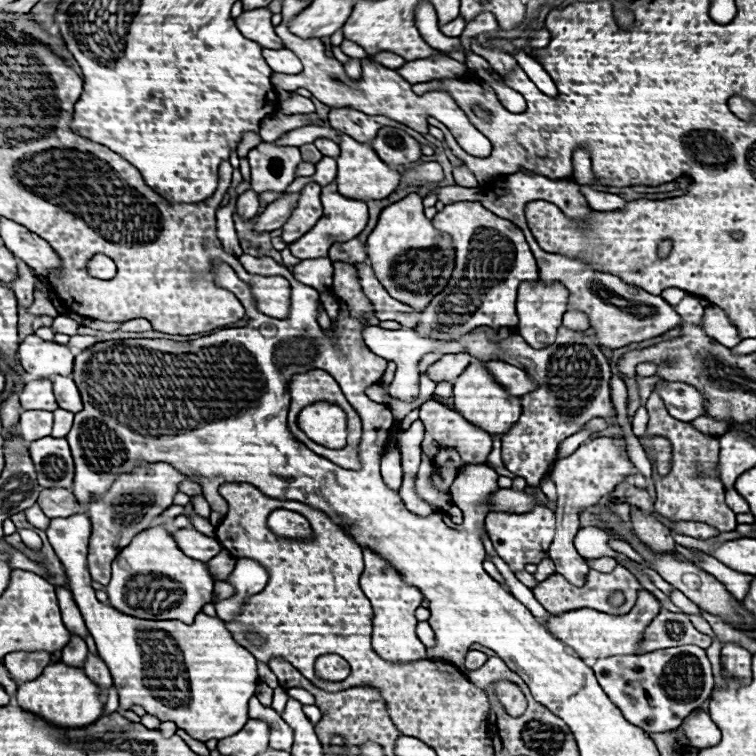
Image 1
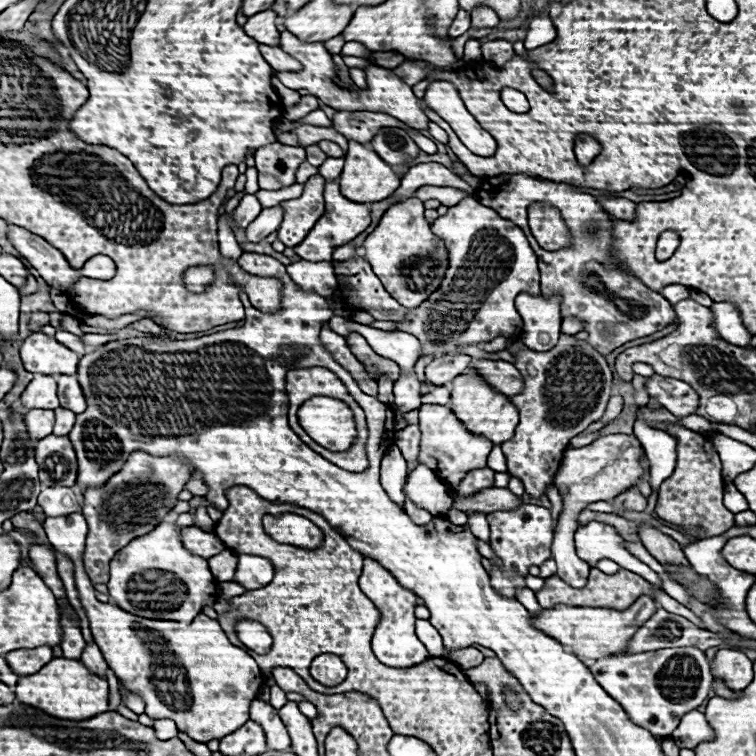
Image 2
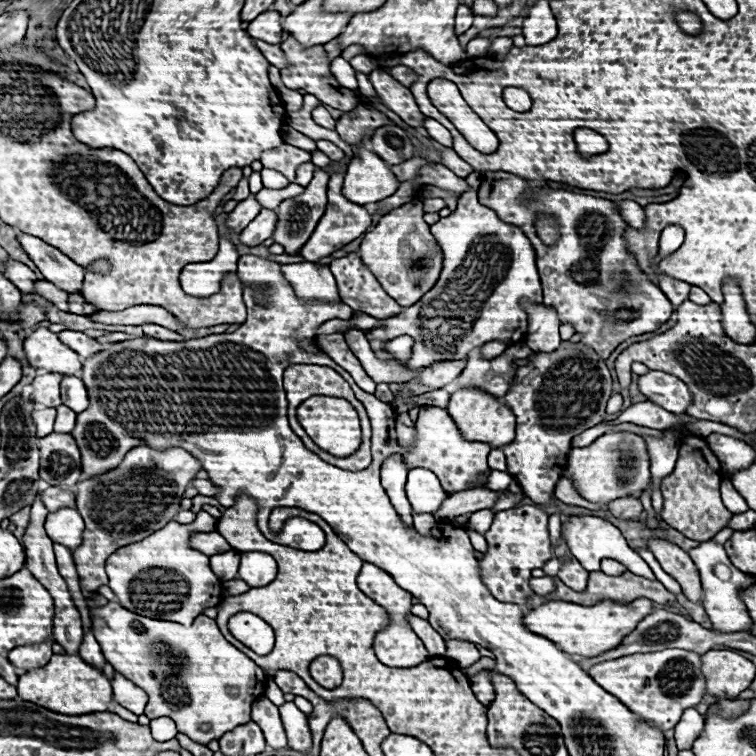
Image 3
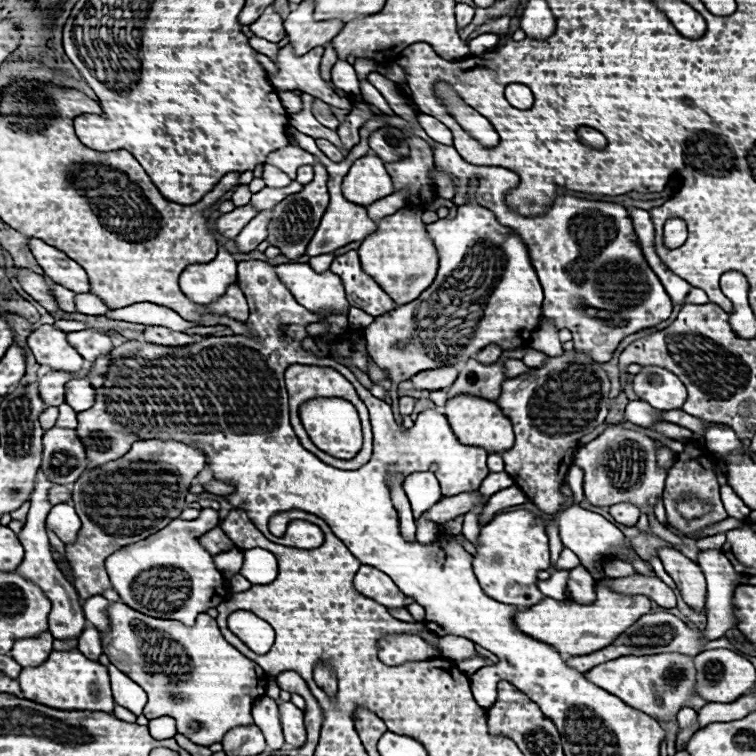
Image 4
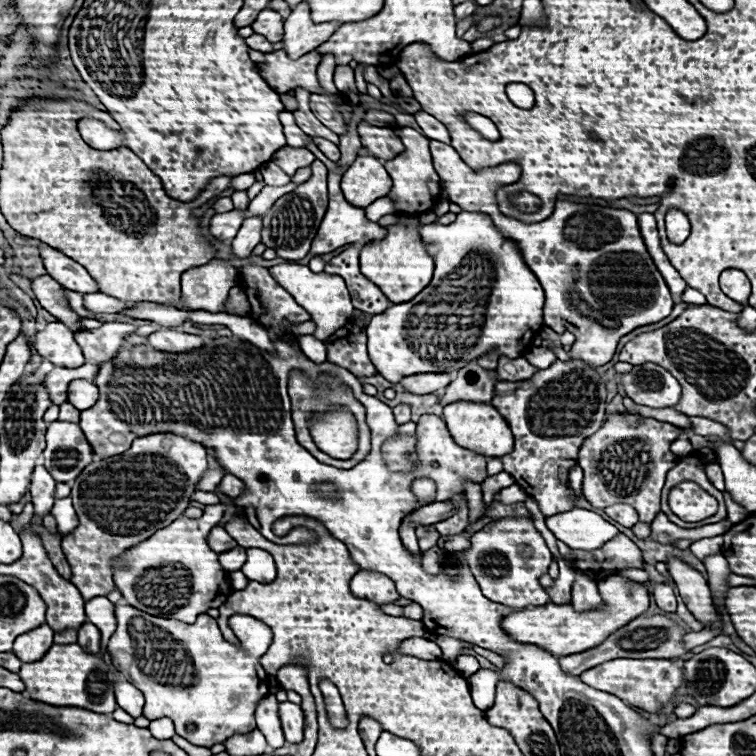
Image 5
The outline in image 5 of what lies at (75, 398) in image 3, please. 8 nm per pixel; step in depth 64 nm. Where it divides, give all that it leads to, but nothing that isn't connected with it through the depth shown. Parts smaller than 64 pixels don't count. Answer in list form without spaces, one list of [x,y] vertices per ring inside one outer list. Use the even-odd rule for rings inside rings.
[[[74,380],[68,386],[68,402],[78,410],[88,410],[96,404],[100,392],[92,380]]]

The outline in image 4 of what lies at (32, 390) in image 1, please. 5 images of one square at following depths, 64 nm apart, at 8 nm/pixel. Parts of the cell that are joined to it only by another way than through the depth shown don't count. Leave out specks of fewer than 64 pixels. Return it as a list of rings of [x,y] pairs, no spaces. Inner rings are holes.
[[[52,370],[40,378],[38,394],[46,406],[60,406],[64,402],[64,380],[68,380],[68,376],[74,374]]]

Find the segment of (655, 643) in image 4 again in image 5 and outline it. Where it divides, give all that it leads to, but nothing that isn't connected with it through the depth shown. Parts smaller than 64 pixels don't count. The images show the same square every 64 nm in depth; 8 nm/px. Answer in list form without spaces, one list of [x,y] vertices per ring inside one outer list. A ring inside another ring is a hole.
[[[666,614],[638,616],[636,620],[632,620],[624,628],[620,628],[620,632],[614,632],[612,636],[608,636],[608,640],[604,644],[600,644],[588,652],[562,656],[560,666],[564,668],[564,672],[572,672],[572,674],[580,676],[584,670],[588,670],[596,664],[602,664],[604,660],[616,660],[616,656],[676,656],[678,658],[678,656],[690,652],[682,642],[684,636],[686,636],[686,630]]]

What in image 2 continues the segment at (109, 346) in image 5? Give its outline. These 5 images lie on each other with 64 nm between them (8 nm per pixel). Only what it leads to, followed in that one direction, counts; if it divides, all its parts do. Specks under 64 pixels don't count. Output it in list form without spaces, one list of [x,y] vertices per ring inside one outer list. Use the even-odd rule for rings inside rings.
[[[58,330],[58,332],[56,332],[56,340],[58,340],[60,344],[64,344],[64,346],[70,346],[78,356],[84,356],[84,354],[86,354],[86,350],[84,350],[82,342],[78,340],[78,336],[74,336],[74,334],[66,332],[66,330]]]

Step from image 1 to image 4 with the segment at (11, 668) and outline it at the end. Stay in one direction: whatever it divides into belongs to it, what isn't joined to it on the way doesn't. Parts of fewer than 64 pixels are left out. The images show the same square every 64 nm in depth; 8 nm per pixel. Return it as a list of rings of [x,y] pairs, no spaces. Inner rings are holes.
[[[44,632],[44,636],[38,636],[36,640],[16,640],[10,656],[22,666],[40,666],[48,660],[52,652],[52,634]]]

